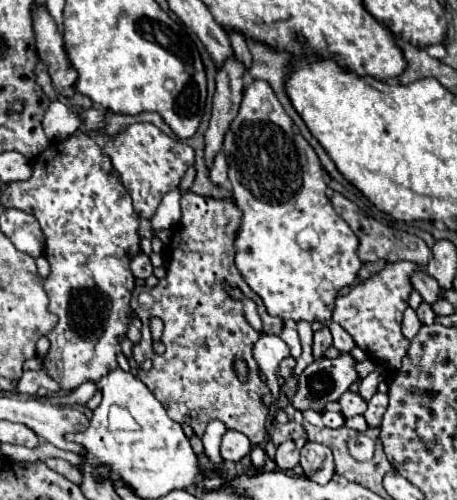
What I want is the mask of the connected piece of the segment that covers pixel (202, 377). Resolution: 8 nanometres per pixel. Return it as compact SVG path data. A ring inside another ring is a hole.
M187 191L185 195L183 195L183 199L181 199L181 211L183 211L183 217L181 217L181 223L179 223L179 227L175 229L175 233L173 233L173 237L171 237L171 241L169 241L169 245L165 247L165 251L169 251L169 265L167 265L167 275L163 277L163 279L159 279L159 283L153 287L153 289L149 289L149 287L135 287L135 291L133 291L133 299L131 299L131 309L141 317L141 321L143 321L143 327L141 327L141 341L139 343L135 343L133 345L133 359L141 365L145 359L151 359L153 361L153 369L151 371L143 371L143 369L139 369L139 379L155 393L155 397L163 403L163 407L165 407L165 411L167 411L167 415L175 421L175 423L187 423L193 431L195 431L195 435L197 437L201 437L203 433L205 433L205 427L209 425L209 421L213 421L213 419L221 419L225 425L227 425L227 429L233 429L233 431L239 431L239 433L243 433L243 435L247 435L249 437L249 441L253 443L253 445L261 445L263 441L265 441L265 437L267 437L267 433L265 433L265 421L267 421L267 413L269 413L269 407L261 401L261 397L263 395L267 395L269 393L269 387L267 387L267 383L265 381L261 381L259 379L259 375L261 375L261 369L259 369L259 365L257 365L257 361L253 359L253 345L255 345L255 341L261 337L261 333L269 333L269 335L279 335L281 333L281 329L283 329L283 319L281 317L271 317L267 311L265 311L265 305L261 303L261 297L259 295L255 295L253 291L251 291L251 287L243 281L243 277L241 277L241 273L239 273L239 269L235 267L235 247L233 247L233 239L237 239L237 231L239 231L239 227L241 227L241 211L237 209L237 205L233 203L233 199L205 199L203 195L193 195L193 191ZM223 283L229 283L231 287L237 287L239 291L243 291L243 295L247 295L249 299L253 299L257 305L259 305L259 313L261 313L261 319L263 319L263 331L261 333L257 333L257 331L253 331L251 329L251 325L245 321L245 317L243 317L243 305L241 305L241 301L239 299L233 299L225 289L223 289ZM141 291L147 291L147 293L151 293L153 297L155 297L155 305L151 307L151 309L143 309L139 303L137 303L137 295L141 293ZM151 317L161 317L163 319L163 323L165 323L165 329L163 329L163 335L161 335L161 343L165 345L165 353L161 353L161 355L157 355L157 353L153 353L153 339L151 339L151 331L149 331L149 319ZM237 357L241 357L241 359L245 359L247 361L247 365L249 365L249 381L247 383L241 383L239 379L237 379L237 375L235 375L235 371L233 371L233 359L237 359Z

